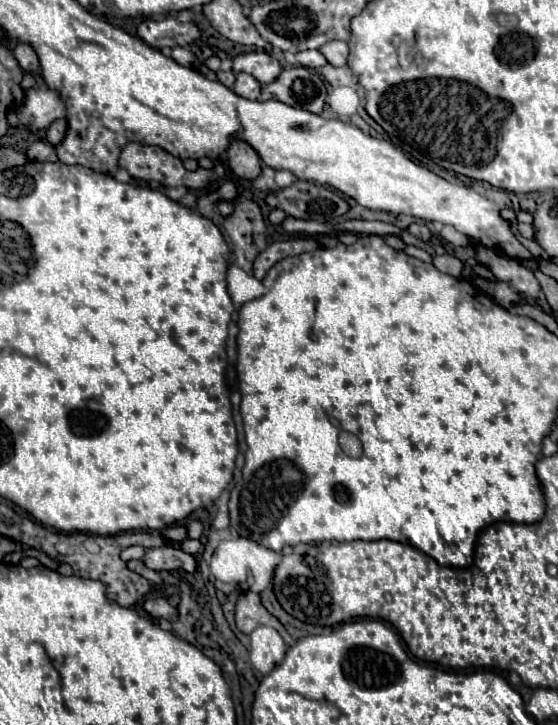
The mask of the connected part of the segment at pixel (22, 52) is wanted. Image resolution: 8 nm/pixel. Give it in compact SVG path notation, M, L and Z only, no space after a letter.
M18 44L14 50L12 50L14 58L18 60L20 68L22 70L38 70L38 56L36 52L32 50L32 46L28 44Z

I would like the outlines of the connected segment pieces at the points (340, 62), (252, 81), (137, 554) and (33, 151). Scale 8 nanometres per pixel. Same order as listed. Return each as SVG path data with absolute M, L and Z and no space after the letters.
M328 42L322 46L322 54L326 56L326 60L332 64L332 66L344 66L346 64L346 58L348 58L348 46L346 42Z
M236 74L236 82L234 82L234 92L242 98L248 100L258 100L260 98L260 82L256 78L252 78L250 74Z
M130 546L121 552L121 558L125 562L128 562L130 560L141 560L142 557L145 554L145 549L141 546Z
M34 142L28 148L28 160L40 160L40 162L56 162L56 148L48 142Z

